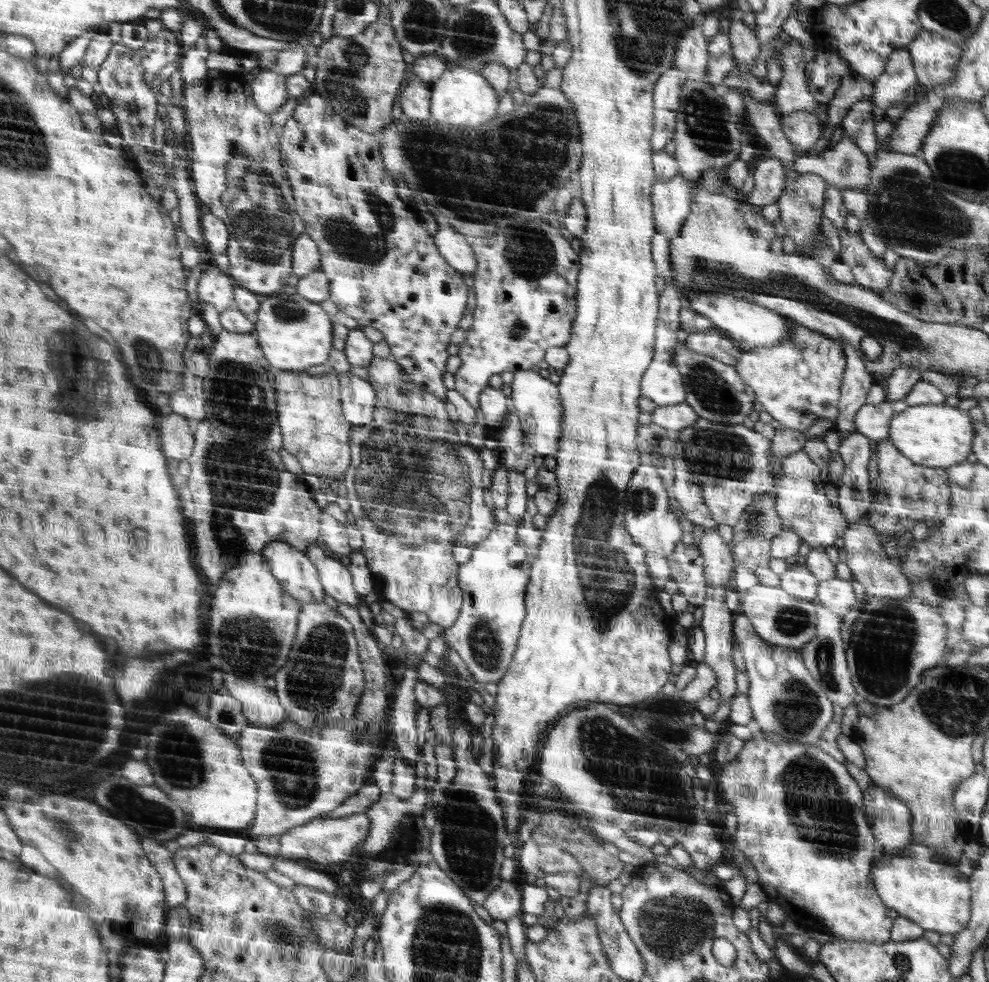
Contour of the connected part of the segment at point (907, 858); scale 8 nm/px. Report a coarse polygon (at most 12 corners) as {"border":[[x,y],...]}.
{"border":[[910,842],[873,868],[878,897],[924,930],[971,917],[964,874]]}

